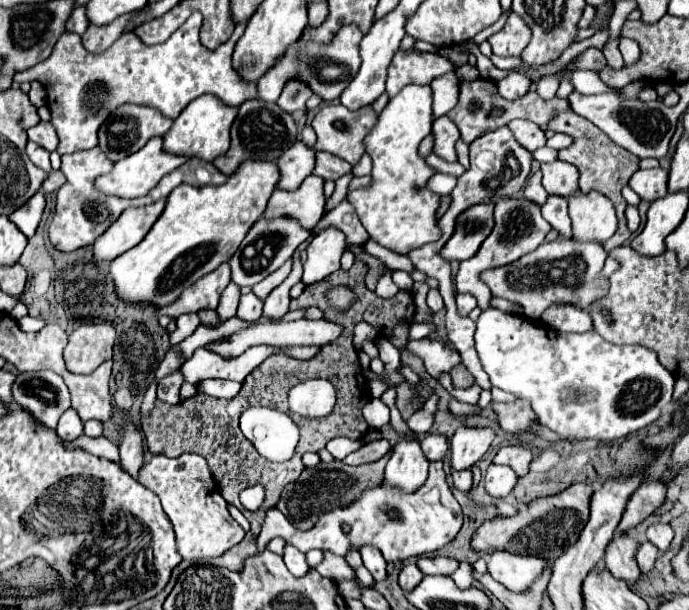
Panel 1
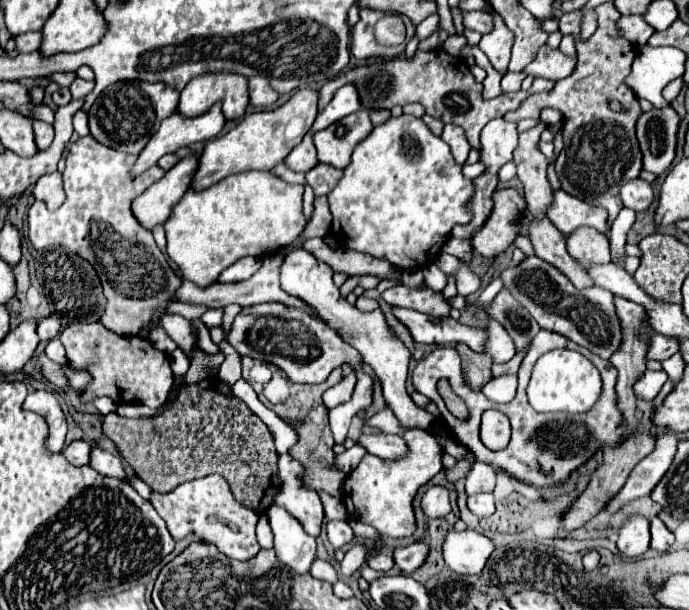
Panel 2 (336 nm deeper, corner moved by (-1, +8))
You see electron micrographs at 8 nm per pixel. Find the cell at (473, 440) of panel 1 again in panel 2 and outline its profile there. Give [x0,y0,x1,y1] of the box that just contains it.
[422,486,450,518]

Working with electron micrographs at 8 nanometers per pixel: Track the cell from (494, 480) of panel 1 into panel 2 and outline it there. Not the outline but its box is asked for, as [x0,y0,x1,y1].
[468,494,494,518]

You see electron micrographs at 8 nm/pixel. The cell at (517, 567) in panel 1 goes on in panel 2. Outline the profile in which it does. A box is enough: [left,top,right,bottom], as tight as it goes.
[442,528,492,574]

